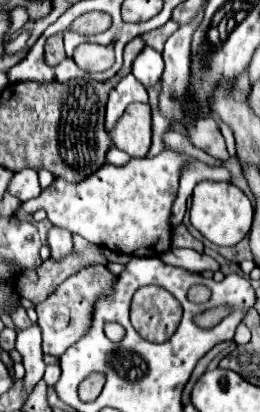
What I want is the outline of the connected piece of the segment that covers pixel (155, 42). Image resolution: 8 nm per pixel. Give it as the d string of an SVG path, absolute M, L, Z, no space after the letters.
M168 21L164 27L158 27L158 29L150 31L150 33L146 33L146 35L144 35L144 41L148 43L148 47L152 47L152 49L156 49L156 51L162 51L166 39L168 39L176 29L178 29L178 23L176 23L176 21Z

